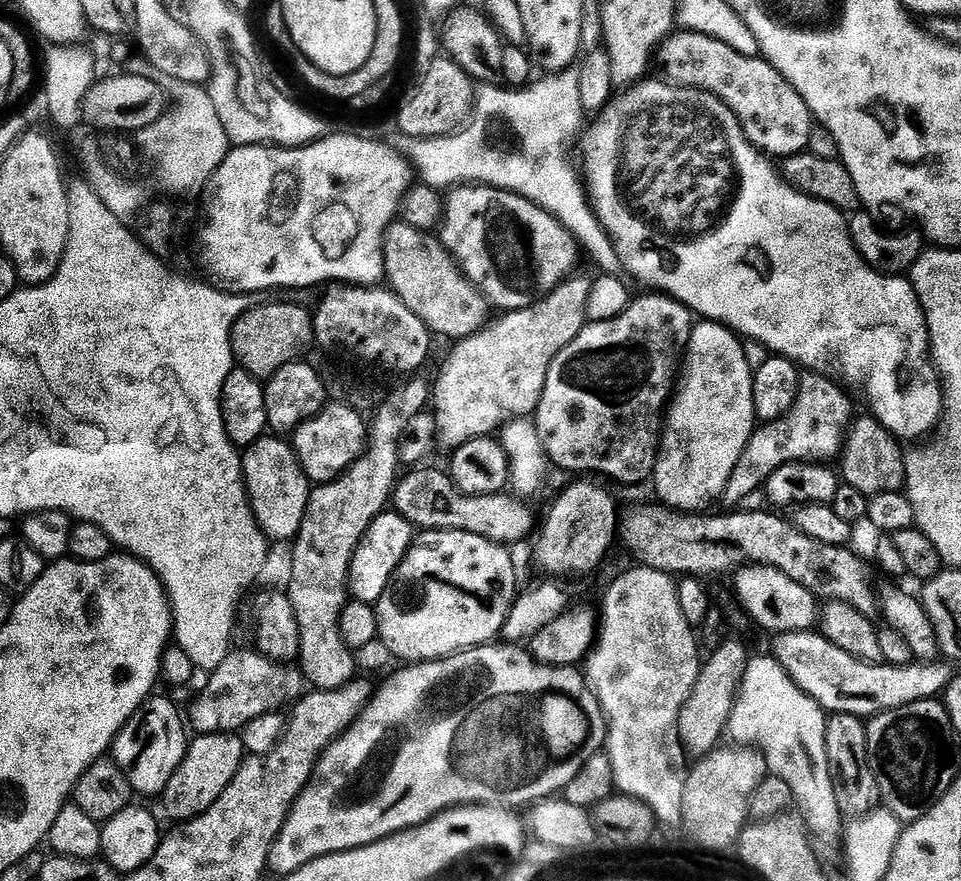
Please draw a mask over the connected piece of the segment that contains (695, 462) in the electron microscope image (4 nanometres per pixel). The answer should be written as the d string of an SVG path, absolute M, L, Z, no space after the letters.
M700 322L693 327L682 357L678 391L670 408L672 420L663 421L660 451L656 458L655 495L667 507L692 514L703 509L700 507L710 503L715 496L716 499L723 497L724 487L730 482L730 474L758 424L752 393L753 371L746 362L743 343L731 328L719 322Z

